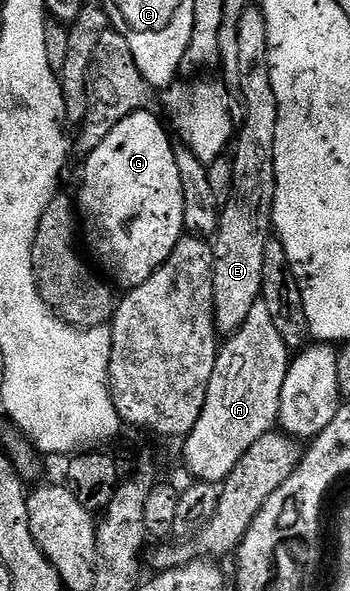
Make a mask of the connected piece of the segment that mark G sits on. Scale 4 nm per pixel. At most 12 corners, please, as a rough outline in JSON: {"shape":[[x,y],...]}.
{"shape":[[147,108],[83,159],[78,214],[113,283],[184,228],[177,147]]}

